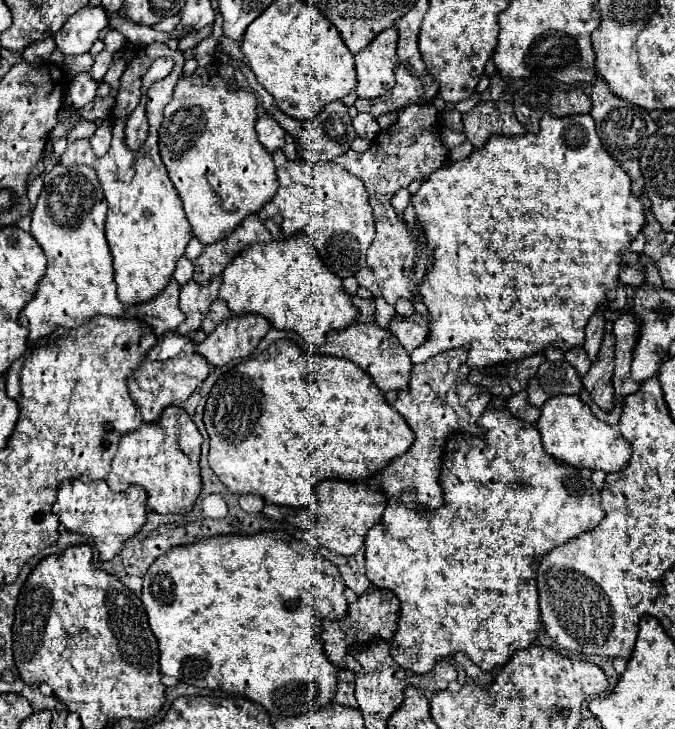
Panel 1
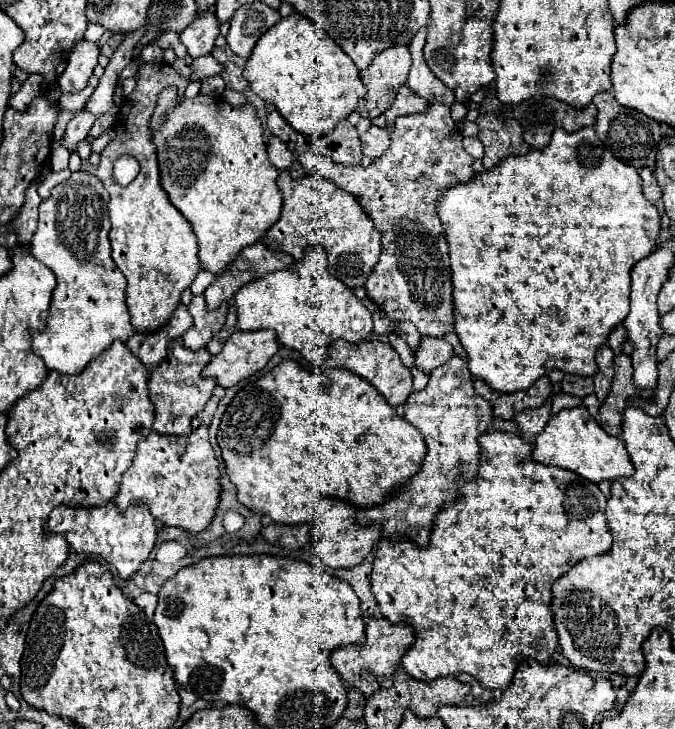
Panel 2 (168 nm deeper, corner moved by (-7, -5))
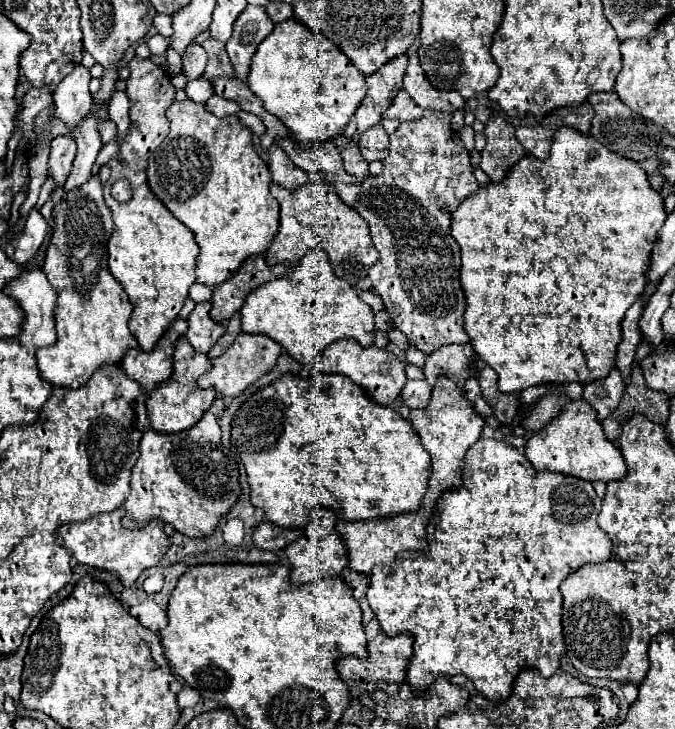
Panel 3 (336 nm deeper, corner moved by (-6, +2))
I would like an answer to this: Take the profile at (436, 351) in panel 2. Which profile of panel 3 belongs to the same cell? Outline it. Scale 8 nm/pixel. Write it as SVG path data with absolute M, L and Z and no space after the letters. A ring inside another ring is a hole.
M470 344L440 346L438 350L434 350L432 354L426 356L426 362L424 362L426 382L430 382L434 386L438 376L448 376L454 380L462 380L462 382L458 382L462 386L464 380L470 376L468 362L472 358L474 358L474 350Z

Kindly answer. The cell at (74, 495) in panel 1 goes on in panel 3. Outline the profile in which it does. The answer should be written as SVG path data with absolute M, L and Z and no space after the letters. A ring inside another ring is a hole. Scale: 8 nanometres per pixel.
M118 508L114 512L96 514L86 522L70 522L56 528L56 540L62 542L62 546L70 548L74 558L80 564L90 564L96 568L104 568L110 572L116 572L124 586L132 586L136 578L150 566L156 566L160 558L166 554L170 542L164 534L164 524L160 520L150 520L144 528L138 530L126 530L120 520L124 516L124 510Z

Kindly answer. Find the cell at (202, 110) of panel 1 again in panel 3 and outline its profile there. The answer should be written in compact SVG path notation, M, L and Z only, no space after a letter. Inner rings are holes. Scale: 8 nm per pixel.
M190 98L184 102L174 100L166 110L166 118L170 120L170 134L148 158L148 184L152 192L166 204L166 208L194 232L200 246L196 262L198 282L214 288L216 284L224 282L224 278L230 278L246 258L264 252L278 232L280 206L270 194L272 176L266 162L254 148L250 128L246 128L240 118L216 118L206 110L204 104Z

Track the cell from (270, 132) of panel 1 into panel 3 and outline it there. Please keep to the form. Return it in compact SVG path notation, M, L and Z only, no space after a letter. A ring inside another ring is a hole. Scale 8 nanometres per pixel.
M272 144L270 150L268 150L268 166L270 166L270 172L272 172L272 178L274 182L282 184L284 188L298 188L302 186L306 180L308 180L308 174L306 170L294 166L294 162L290 162L288 154L278 146L278 144Z

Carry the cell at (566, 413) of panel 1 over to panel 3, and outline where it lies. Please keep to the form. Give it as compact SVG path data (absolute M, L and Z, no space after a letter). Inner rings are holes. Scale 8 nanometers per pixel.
M584 400L568 402L558 416L554 416L542 430L534 432L534 436L526 442L526 458L532 462L536 470L560 472L584 480L620 480L626 476L628 466L626 460L616 446L616 442L604 436L604 430L592 410L592 406Z

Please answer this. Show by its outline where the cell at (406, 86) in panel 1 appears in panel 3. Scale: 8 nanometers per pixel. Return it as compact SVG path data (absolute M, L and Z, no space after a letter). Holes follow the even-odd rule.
M400 90L392 102L392 106L384 112L386 118L398 118L398 120L414 120L422 116L422 108L406 94L406 90Z

